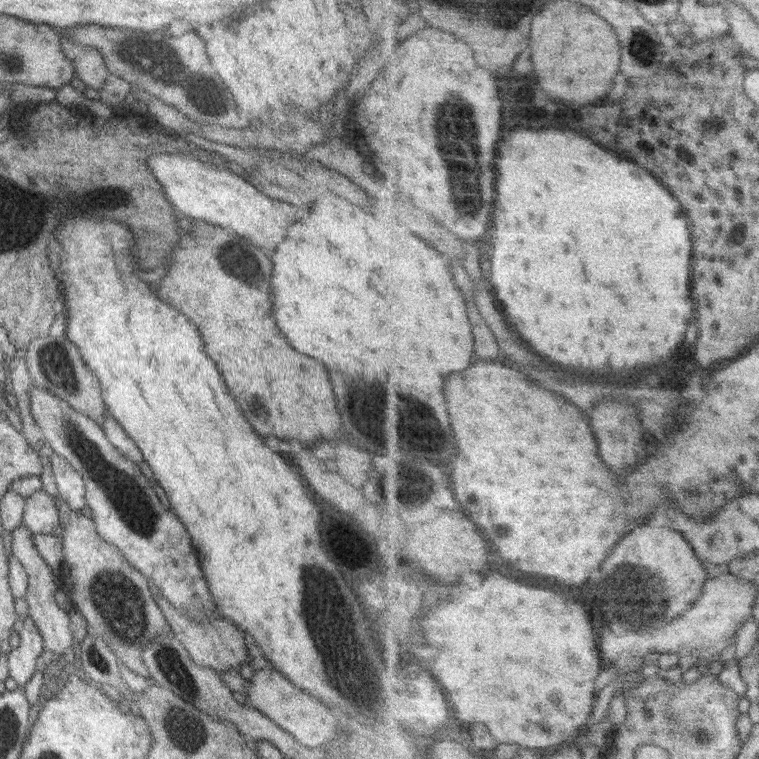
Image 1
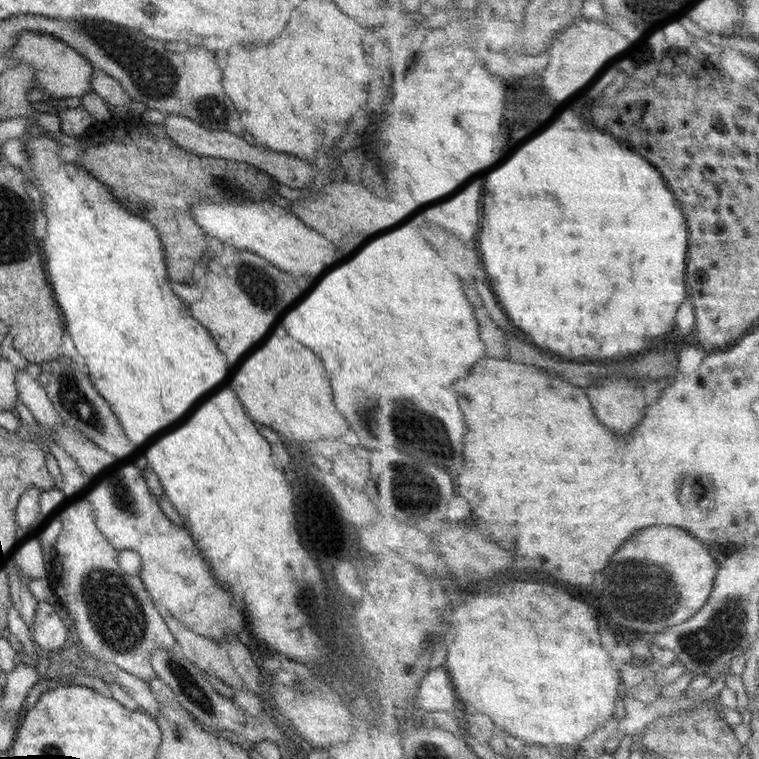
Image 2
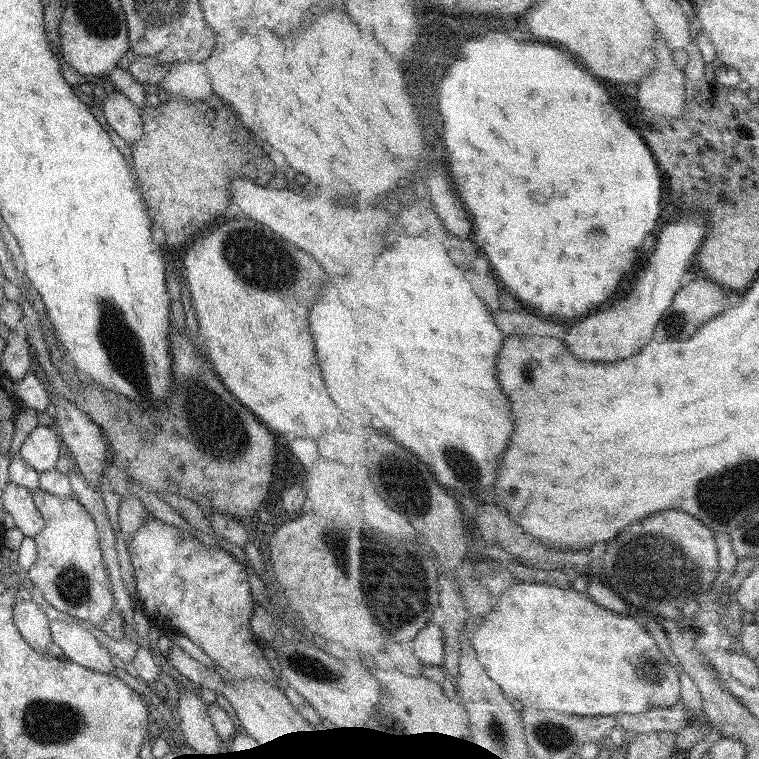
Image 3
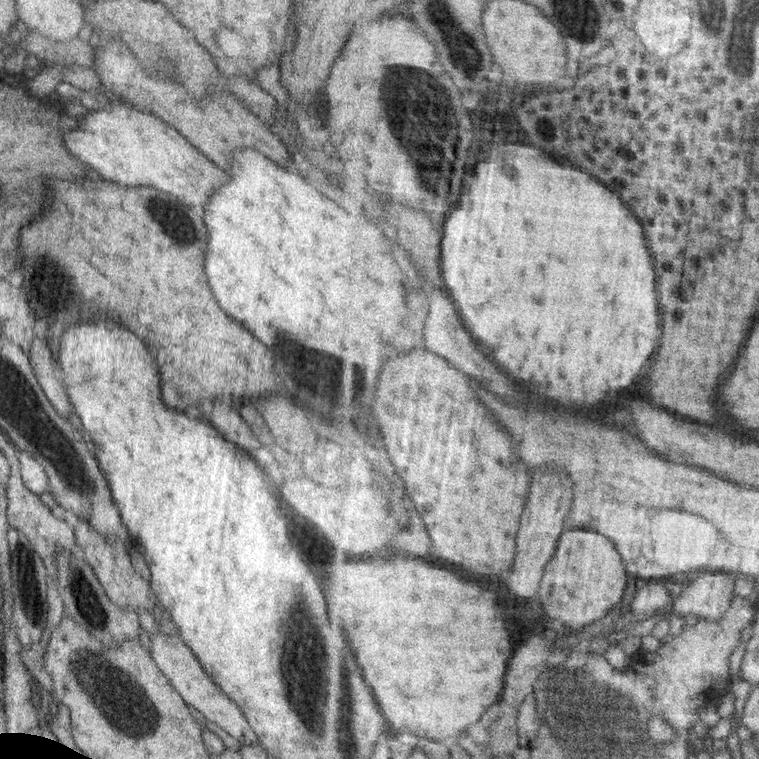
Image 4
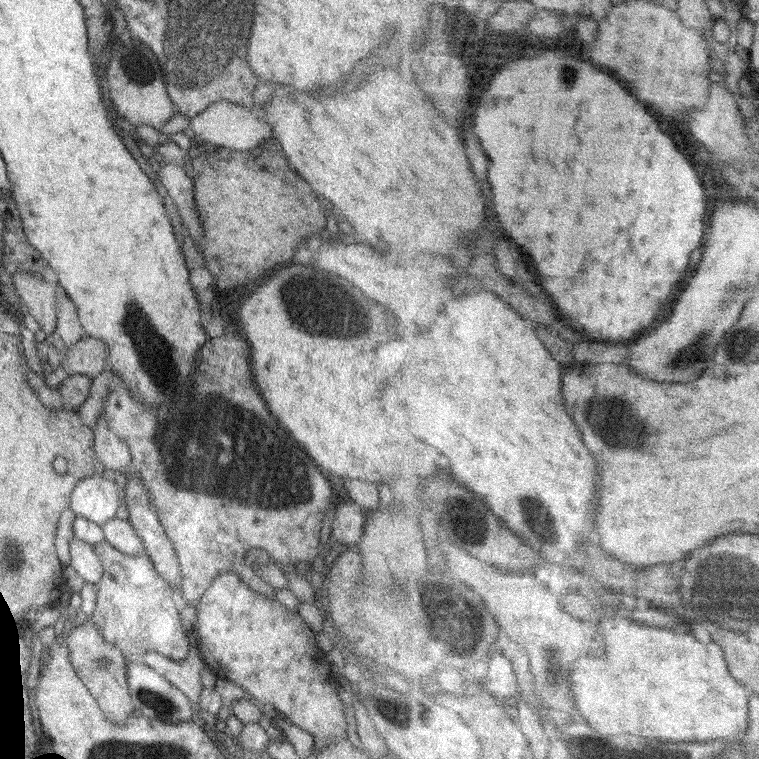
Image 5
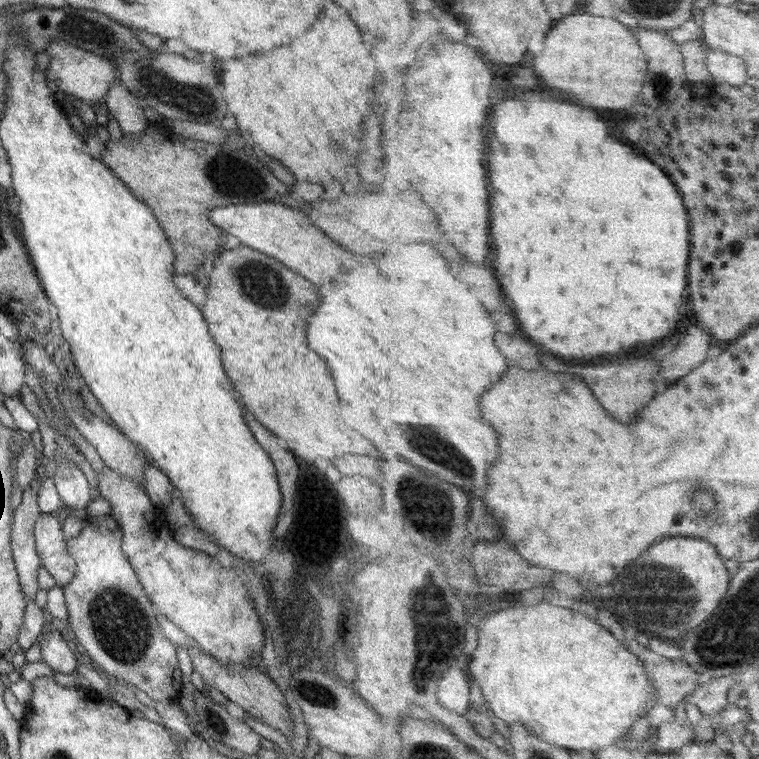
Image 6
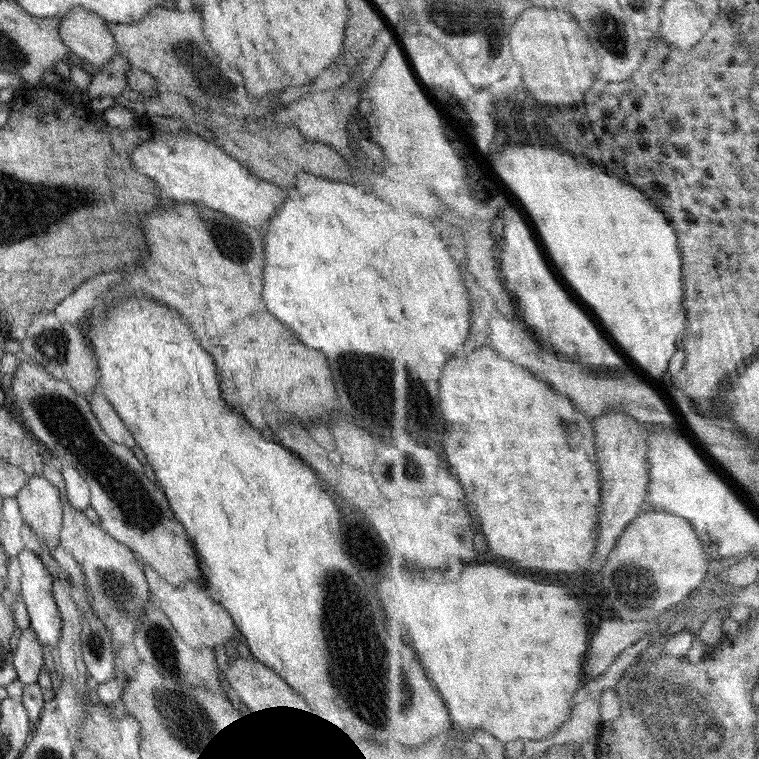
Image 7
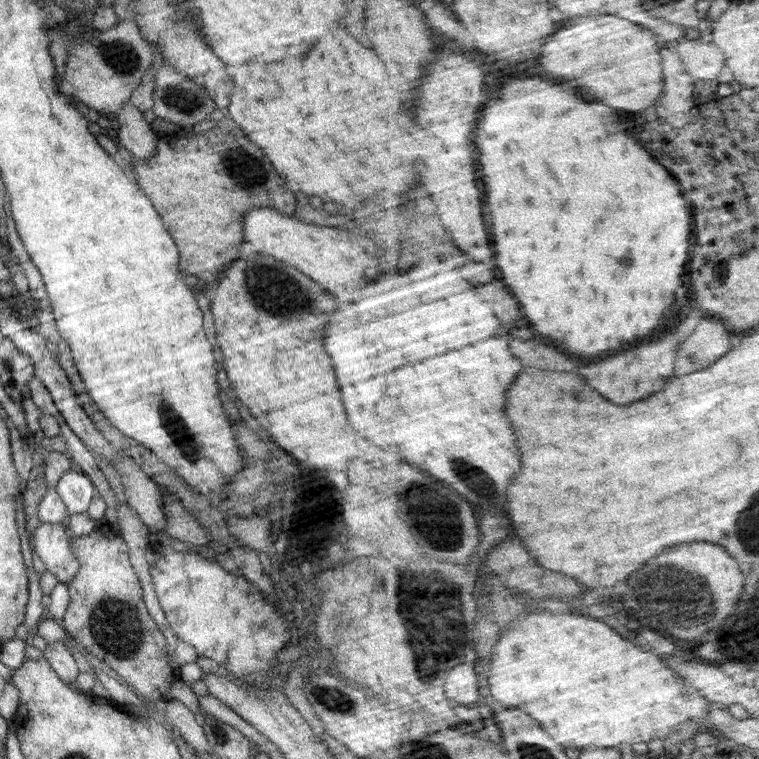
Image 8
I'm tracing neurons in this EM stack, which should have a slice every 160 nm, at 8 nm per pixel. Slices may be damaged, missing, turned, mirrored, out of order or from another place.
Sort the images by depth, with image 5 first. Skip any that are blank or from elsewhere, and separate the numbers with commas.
5, 3, 8, 6, 2, 1, 7, 4

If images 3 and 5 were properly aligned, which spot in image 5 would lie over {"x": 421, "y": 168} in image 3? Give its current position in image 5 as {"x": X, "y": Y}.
{"x": 465, "y": 201}

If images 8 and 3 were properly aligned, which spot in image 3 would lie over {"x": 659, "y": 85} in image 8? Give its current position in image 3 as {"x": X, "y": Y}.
{"x": 634, "y": 53}

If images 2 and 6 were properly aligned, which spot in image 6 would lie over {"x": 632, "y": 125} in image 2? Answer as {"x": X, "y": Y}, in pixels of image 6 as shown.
{"x": 640, "y": 135}

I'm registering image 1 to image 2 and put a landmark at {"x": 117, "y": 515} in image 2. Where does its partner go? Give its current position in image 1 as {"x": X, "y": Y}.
{"x": 127, "y": 527}

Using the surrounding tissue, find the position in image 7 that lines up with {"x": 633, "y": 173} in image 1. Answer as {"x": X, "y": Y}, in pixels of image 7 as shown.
{"x": 621, "y": 183}

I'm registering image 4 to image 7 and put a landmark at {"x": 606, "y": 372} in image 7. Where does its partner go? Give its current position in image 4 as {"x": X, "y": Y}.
{"x": 548, "y": 387}

